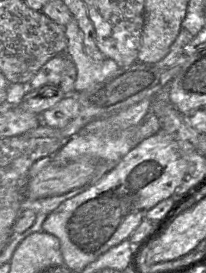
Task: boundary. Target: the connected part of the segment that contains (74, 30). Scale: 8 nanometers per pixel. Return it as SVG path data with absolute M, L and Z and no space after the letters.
M73 18L65 26L65 35L67 39L65 56L76 68L76 80L72 95L103 82L118 69L118 65L111 59L105 59L99 63L89 59L84 52L82 31Z

